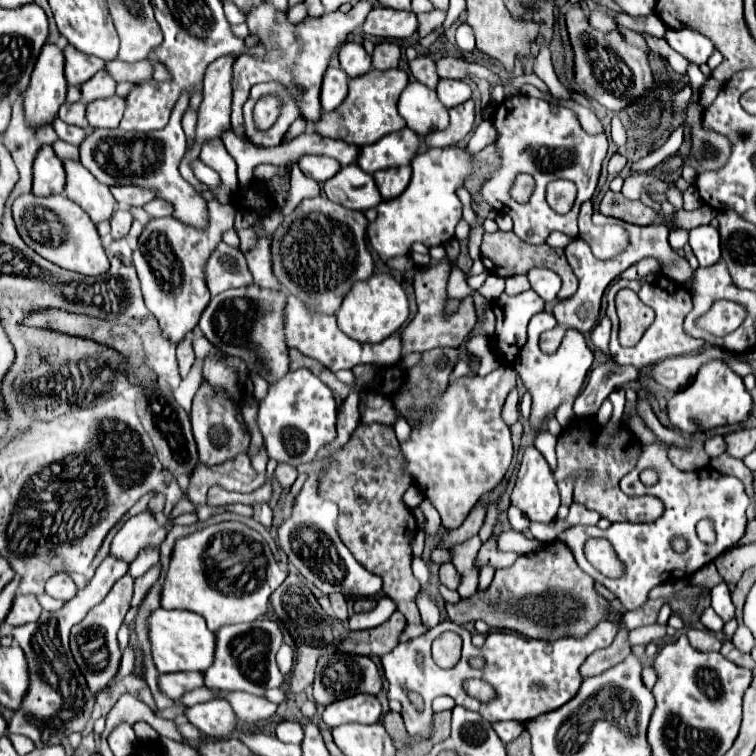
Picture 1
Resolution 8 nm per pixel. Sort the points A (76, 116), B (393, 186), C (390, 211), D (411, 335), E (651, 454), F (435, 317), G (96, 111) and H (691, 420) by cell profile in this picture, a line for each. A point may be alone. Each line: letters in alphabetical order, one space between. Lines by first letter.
A
B
C
D F
E
G
H

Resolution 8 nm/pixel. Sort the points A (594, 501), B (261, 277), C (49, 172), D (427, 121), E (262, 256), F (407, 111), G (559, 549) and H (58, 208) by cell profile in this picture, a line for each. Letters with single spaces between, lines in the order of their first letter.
A
B E
C
D F
G
H

